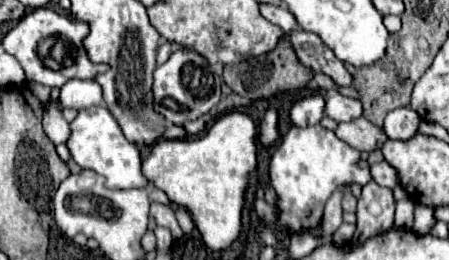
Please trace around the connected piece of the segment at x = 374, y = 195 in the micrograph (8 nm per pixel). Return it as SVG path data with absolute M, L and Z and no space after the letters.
M374 180L368 182L358 198L358 228L352 244L362 244L366 238L390 230L394 224L394 206L396 200L392 188L382 188Z

